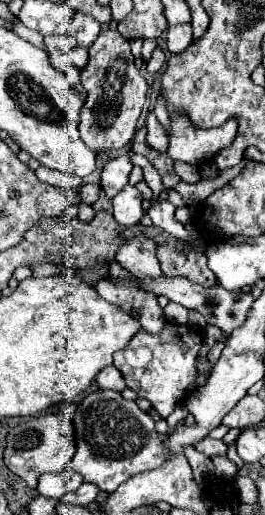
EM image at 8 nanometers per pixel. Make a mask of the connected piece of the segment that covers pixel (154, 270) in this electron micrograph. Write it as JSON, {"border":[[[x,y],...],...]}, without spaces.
{"border":[[[147,236],[129,238],[117,250],[117,264],[135,276],[161,276],[159,260],[155,256],[155,242]]]}

